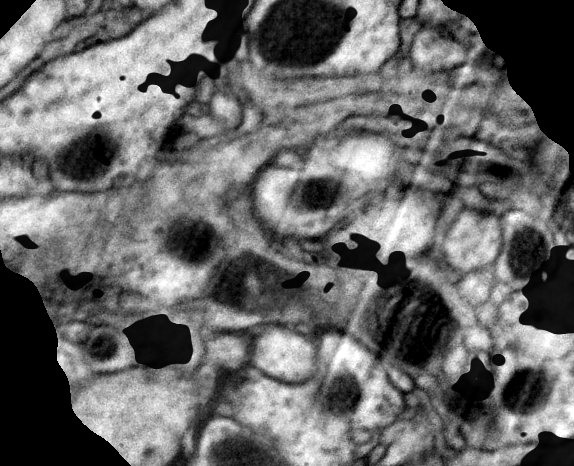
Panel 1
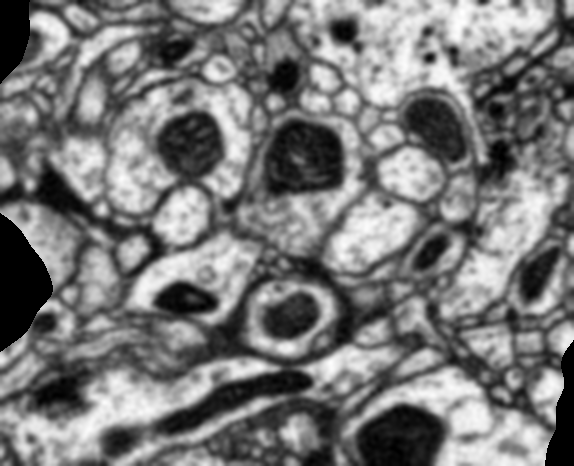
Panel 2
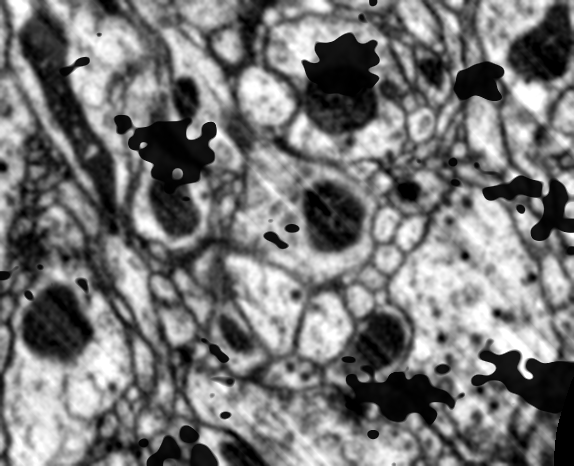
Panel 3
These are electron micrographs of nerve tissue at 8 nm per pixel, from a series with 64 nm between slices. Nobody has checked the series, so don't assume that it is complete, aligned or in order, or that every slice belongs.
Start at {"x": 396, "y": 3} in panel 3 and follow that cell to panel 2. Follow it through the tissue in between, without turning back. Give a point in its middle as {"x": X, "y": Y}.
{"x": 124, "y": 58}

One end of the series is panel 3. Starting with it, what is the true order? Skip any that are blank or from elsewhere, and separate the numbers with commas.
3, 2, 1

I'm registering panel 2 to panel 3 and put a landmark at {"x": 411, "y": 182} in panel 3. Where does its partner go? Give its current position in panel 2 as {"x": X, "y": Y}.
{"x": 275, "y": 81}

